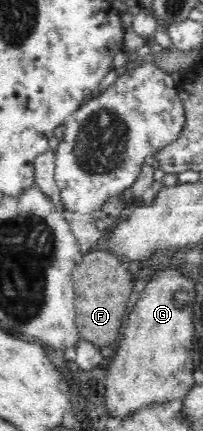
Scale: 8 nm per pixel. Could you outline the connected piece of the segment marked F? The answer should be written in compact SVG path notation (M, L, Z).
M101 247L83 255L82 262L71 272L76 292L77 331L84 340L90 340L100 348L113 345L112 342L120 334L122 320L128 314L128 298L131 298L134 286L128 268L128 264L118 259L118 255Z

